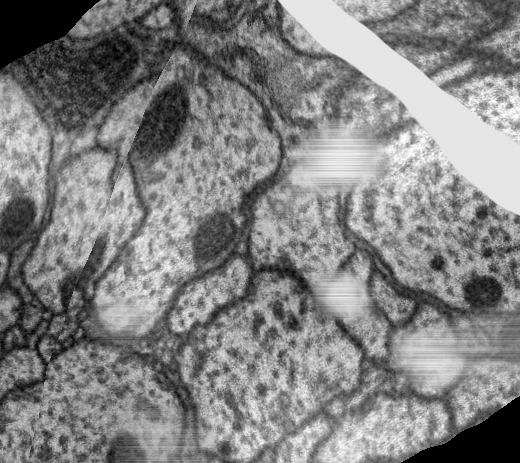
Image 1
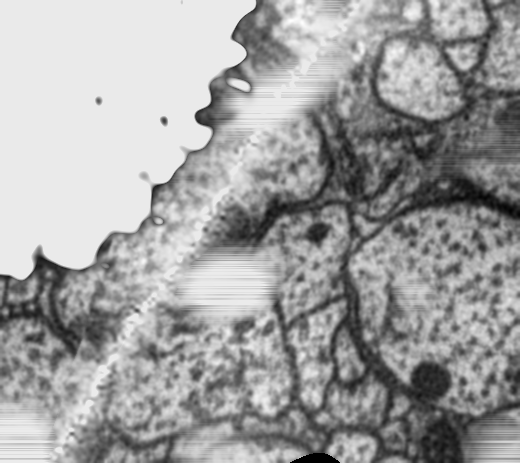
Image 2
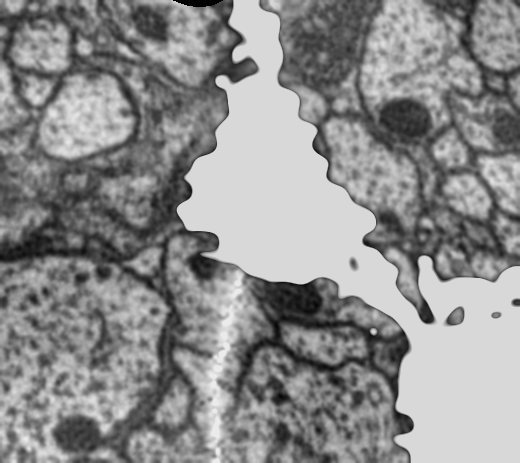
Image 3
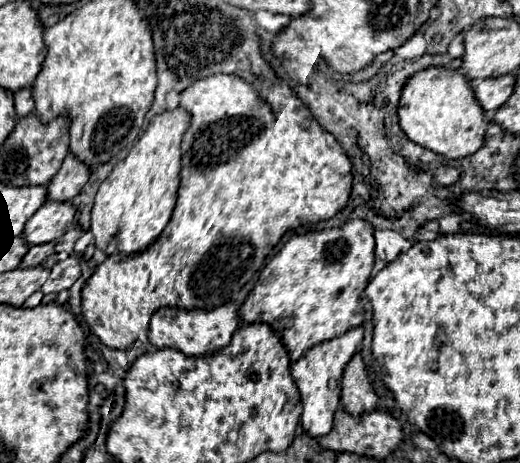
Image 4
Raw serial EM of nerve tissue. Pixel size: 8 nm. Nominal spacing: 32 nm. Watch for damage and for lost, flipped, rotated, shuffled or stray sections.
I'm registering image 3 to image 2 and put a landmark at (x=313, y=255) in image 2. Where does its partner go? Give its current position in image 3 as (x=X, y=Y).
(x=207, y=292)

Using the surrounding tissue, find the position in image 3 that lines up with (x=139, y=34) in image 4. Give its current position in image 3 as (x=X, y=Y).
(x=378, y=39)

